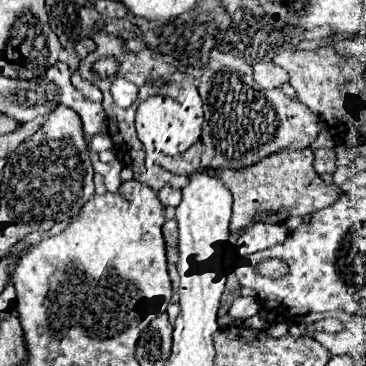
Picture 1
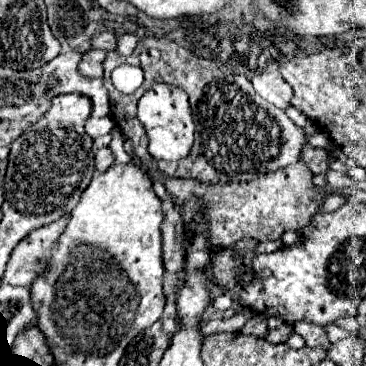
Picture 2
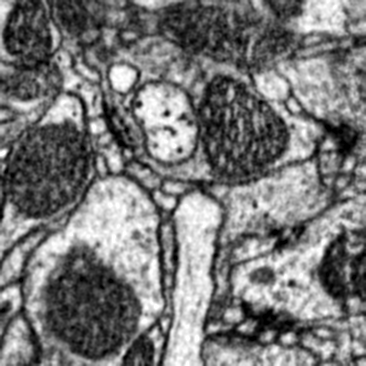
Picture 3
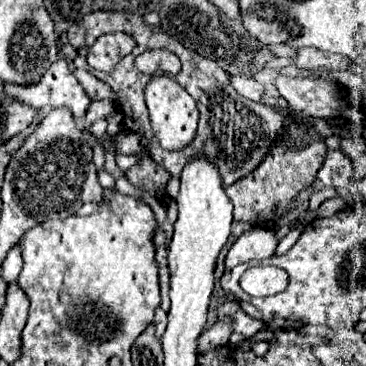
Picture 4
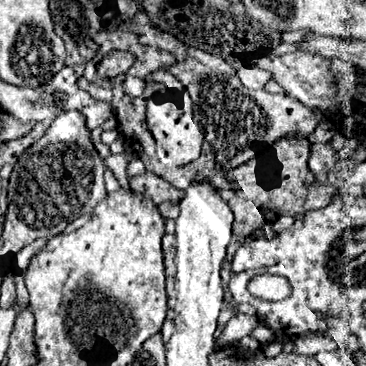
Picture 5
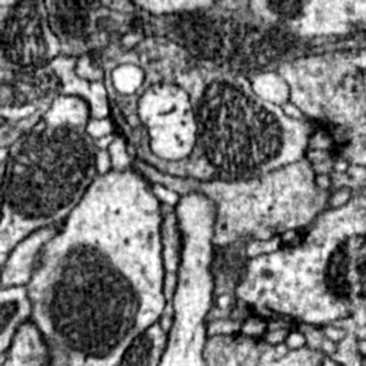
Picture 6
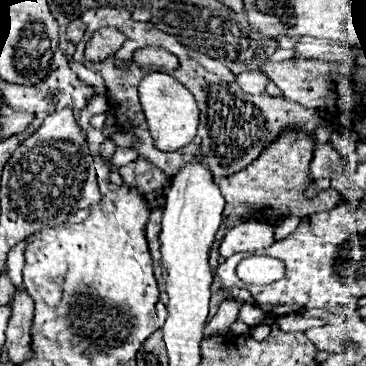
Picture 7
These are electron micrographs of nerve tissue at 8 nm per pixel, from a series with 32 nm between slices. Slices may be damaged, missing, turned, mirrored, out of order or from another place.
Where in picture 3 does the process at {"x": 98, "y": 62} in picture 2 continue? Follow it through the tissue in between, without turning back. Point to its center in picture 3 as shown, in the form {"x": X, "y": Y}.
{"x": 80, "y": 65}

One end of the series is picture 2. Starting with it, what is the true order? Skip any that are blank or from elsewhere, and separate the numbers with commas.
2, 6, 3, 1, 5, 7, 4

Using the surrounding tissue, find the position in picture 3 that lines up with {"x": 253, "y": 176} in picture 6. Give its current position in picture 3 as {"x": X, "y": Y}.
{"x": 258, "y": 179}

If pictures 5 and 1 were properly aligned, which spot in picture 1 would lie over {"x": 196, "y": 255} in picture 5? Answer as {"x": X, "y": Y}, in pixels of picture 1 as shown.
{"x": 198, "y": 241}

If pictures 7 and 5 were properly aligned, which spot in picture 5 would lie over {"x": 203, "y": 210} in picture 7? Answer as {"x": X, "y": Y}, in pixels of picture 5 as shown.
{"x": 214, "y": 223}

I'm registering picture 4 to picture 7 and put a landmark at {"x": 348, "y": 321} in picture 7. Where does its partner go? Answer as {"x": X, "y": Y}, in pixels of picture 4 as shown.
{"x": 352, "y": 338}

